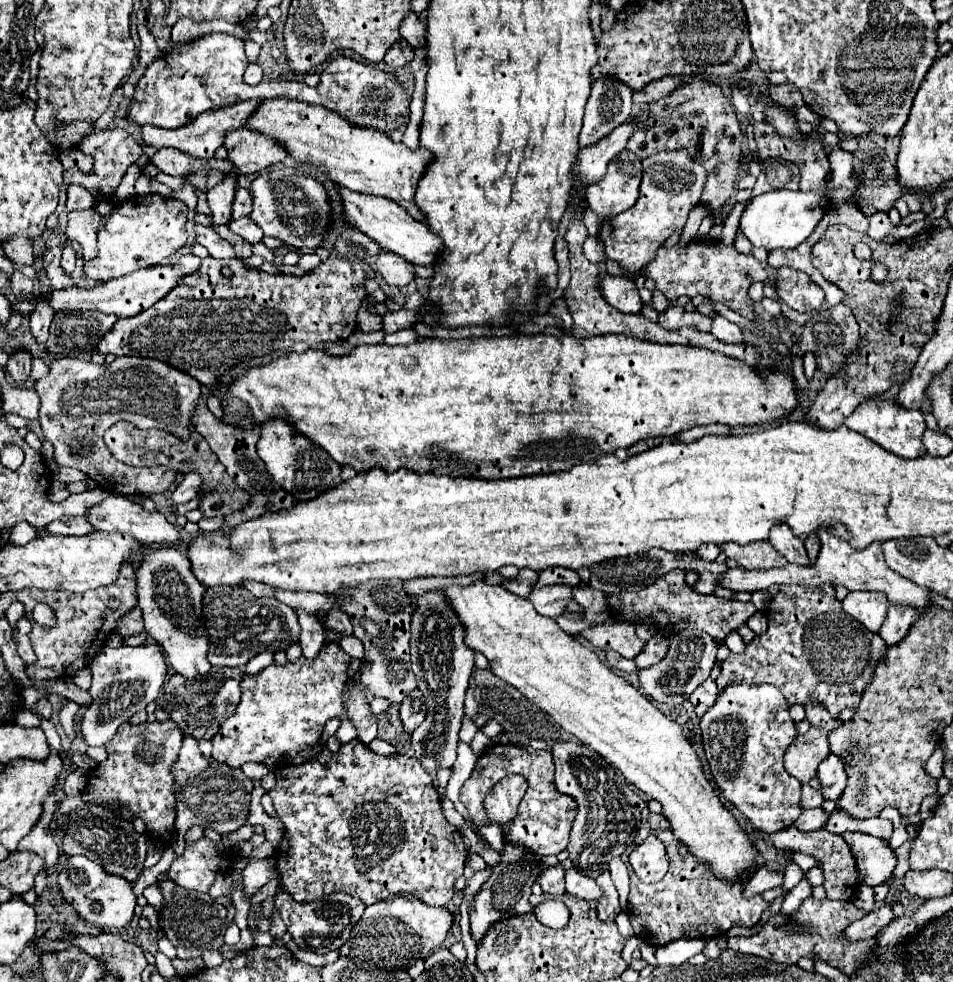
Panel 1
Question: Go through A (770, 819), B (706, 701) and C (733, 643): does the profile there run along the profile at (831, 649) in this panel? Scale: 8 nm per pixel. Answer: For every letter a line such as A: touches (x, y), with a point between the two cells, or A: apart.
A: touches (758, 683)
B: touches (717, 678)
C: touches (740, 653)

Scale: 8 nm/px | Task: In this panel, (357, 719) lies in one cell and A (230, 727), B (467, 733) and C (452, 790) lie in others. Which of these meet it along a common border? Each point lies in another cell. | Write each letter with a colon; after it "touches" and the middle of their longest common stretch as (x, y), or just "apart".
A: touches (344, 705)
B: apart
C: apart

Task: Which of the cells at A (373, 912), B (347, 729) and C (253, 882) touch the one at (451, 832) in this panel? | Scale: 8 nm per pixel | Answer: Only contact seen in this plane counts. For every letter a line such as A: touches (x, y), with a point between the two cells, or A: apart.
A: touches (407, 893)
B: touches (349, 742)
C: touches (275, 867)

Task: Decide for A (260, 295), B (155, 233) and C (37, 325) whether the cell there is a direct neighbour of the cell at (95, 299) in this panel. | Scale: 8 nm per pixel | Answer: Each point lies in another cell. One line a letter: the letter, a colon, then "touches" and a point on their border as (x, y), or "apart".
A: touches (165, 296)
B: touches (129, 273)
C: touches (49, 306)

